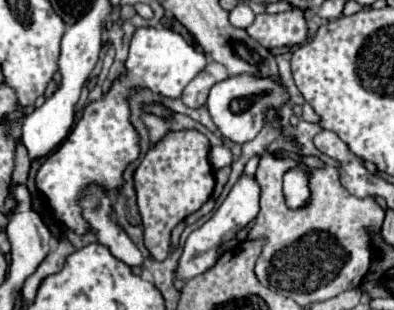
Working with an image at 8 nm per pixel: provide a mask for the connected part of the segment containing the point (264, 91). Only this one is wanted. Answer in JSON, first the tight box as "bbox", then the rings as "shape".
{"bbox":[206,74,290,144],"shape":[[[238,74],[212,86],[206,108],[210,110],[212,120],[224,138],[238,144],[246,144],[266,124],[266,110],[284,108],[288,98],[290,96],[280,74],[274,78],[254,78],[254,74]]]}

